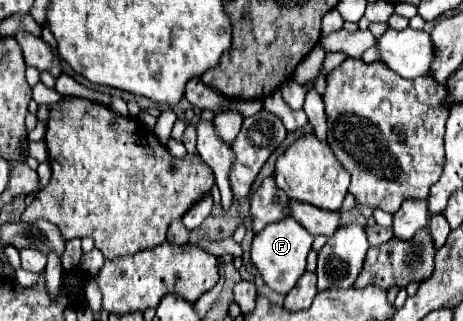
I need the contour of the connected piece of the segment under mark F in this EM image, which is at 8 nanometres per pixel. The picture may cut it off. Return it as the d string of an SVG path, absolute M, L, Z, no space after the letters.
M284 217L276 223L266 225L264 231L254 235L252 241L252 263L256 265L256 269L260 271L264 283L276 291L286 295L298 281L298 277L306 271L306 257L312 249L312 241L314 237L292 217Z

